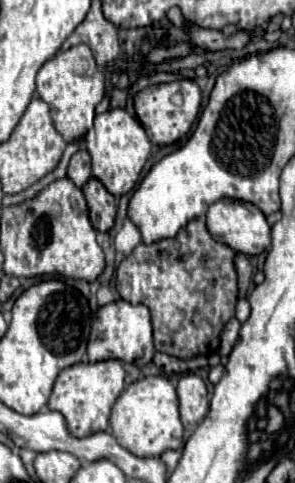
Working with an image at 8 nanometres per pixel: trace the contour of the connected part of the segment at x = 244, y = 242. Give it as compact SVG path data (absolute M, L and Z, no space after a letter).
M221 198L221 200L213 202L207 210L207 228L215 240L221 240L235 252L241 252L247 256L261 254L263 250L267 250L271 246L271 226L267 224L265 214L257 206L241 202L241 200Z

